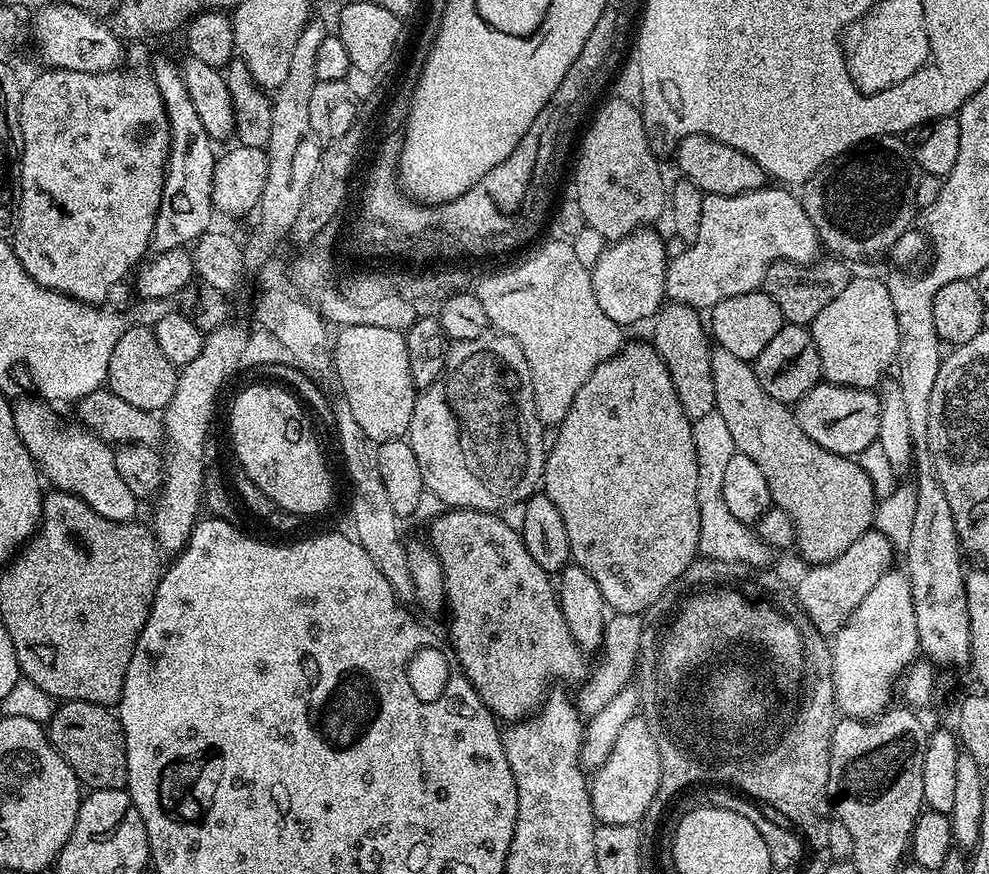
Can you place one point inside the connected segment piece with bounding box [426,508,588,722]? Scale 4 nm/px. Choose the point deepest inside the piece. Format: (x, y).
(511, 639)

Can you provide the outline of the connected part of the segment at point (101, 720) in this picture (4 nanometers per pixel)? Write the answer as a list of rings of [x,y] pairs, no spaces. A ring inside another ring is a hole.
[[[70,700],[61,703],[46,725],[48,741],[66,758],[85,789],[128,786],[126,738],[120,717],[111,707],[94,702]]]

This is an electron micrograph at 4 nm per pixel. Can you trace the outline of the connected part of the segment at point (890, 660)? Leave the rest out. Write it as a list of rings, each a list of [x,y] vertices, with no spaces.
[[[889,570],[882,578],[878,578],[874,590],[870,590],[870,594],[860,600],[860,605],[848,615],[848,619],[830,640],[836,707],[845,717],[853,720],[871,720],[885,711],[893,703],[892,692],[894,696],[898,681],[918,656],[920,639],[916,636],[912,583],[903,571],[896,571]]]

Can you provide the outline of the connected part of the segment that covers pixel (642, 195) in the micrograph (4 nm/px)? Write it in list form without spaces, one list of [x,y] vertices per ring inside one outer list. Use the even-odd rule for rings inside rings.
[[[608,100],[597,110],[597,112],[596,110],[597,108],[591,113],[590,119],[587,121],[586,127],[583,129],[582,135],[579,137],[578,151],[574,156],[574,164],[576,160],[576,192],[574,192],[574,199],[578,202],[578,206],[582,206],[582,218],[584,219],[585,225],[587,225],[591,231],[593,228],[593,230],[604,239],[604,242],[611,242],[613,240],[621,240],[622,237],[628,236],[630,233],[637,231],[641,226],[655,225],[655,220],[658,219],[663,212],[665,215],[666,184],[664,188],[664,176],[660,173],[660,164],[656,161],[656,156],[652,153],[651,146],[648,145],[648,140],[650,141],[650,133],[644,126],[643,111],[641,111],[637,105],[635,108],[635,106],[628,100]]]

